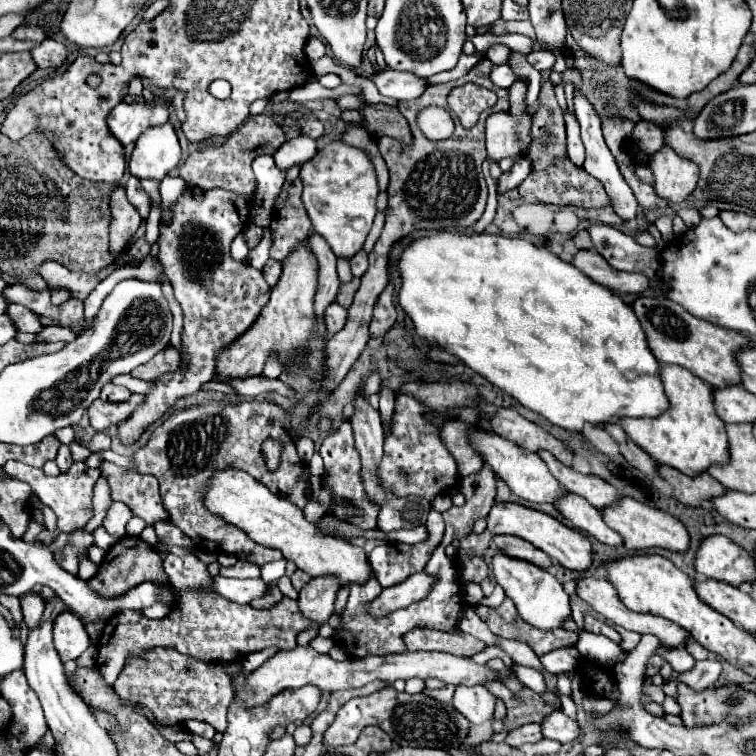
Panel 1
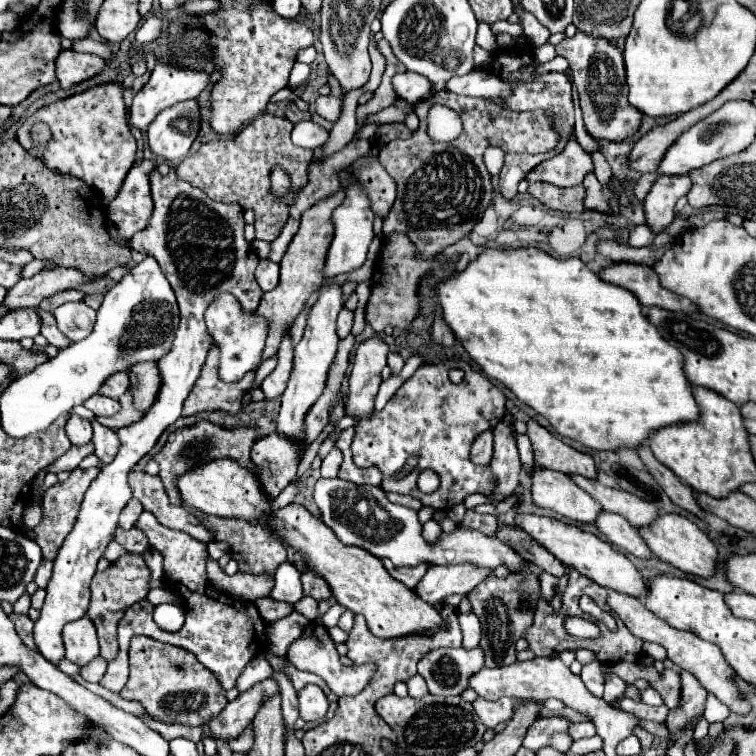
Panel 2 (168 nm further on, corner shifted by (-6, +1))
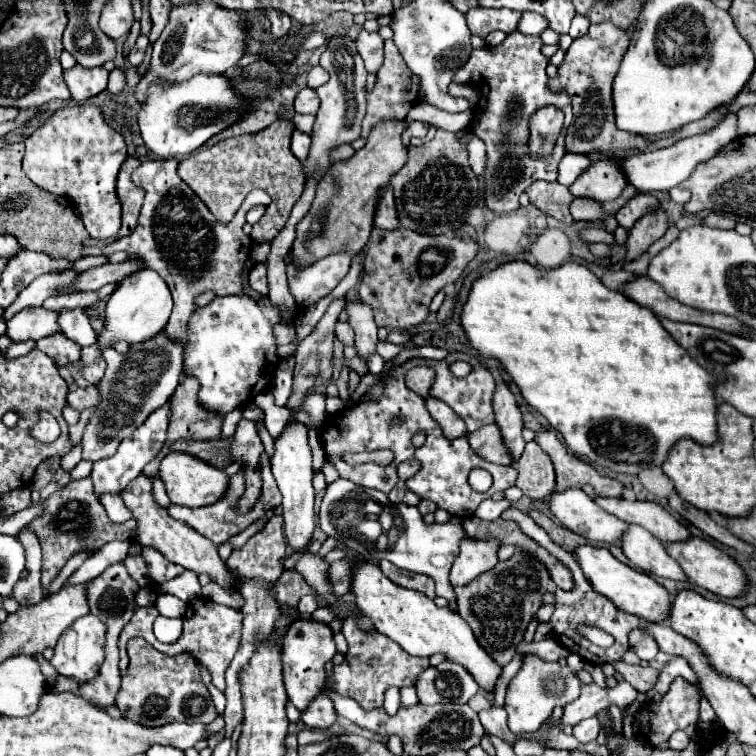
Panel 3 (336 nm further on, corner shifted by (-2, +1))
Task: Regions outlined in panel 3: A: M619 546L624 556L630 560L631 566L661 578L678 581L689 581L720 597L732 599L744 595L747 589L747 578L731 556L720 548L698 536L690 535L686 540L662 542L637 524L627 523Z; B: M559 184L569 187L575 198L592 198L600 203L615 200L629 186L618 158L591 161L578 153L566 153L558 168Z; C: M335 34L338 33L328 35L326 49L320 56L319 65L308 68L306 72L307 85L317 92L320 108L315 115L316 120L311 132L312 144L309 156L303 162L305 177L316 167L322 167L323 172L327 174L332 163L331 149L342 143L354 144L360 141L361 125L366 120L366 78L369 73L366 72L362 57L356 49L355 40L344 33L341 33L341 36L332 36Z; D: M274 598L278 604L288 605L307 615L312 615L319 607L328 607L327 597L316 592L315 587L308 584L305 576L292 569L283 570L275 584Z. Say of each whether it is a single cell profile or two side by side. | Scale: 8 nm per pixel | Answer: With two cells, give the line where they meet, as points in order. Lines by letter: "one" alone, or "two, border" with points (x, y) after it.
A: two, border (665, 543), (665, 551), (677, 563), (687, 580)
B: two, border (591, 161), (579, 174), (569, 186)
C: two, border (319, 64), (328, 74), (328, 78), (315, 89)
D: two, border (319, 606), (310, 594), (304, 594), (296, 602), (297, 608)

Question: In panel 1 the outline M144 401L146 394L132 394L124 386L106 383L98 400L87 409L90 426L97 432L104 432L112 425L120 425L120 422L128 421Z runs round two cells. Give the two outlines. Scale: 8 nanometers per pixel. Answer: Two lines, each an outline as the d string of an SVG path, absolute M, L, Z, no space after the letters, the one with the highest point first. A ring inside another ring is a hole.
M109 382L102 387L99 399L102 401L109 401L113 403L121 403L123 401L128 401L130 399L132 393L128 388L124 388L124 386L114 385L113 383Z
M133 394L128 401L113 403L95 400L87 409L90 426L97 432L104 432L112 425L128 421L134 411L146 401L146 394Z

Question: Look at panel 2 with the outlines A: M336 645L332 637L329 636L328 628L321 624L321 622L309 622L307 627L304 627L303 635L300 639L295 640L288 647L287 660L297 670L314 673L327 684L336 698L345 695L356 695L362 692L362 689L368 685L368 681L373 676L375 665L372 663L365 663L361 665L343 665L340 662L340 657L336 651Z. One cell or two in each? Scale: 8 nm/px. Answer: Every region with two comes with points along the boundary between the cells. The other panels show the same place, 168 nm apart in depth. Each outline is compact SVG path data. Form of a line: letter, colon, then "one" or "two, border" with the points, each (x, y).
A: one

